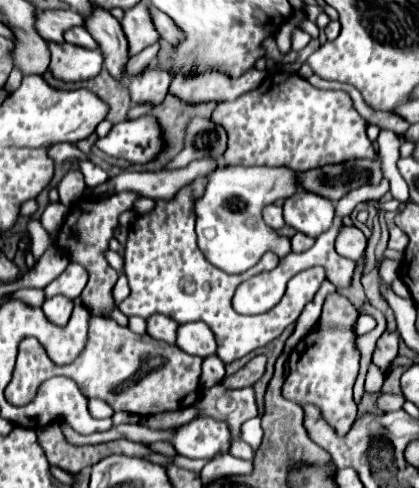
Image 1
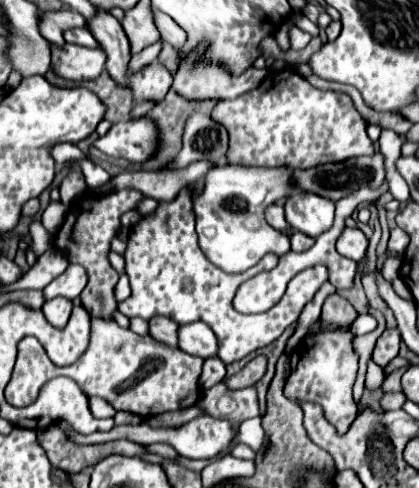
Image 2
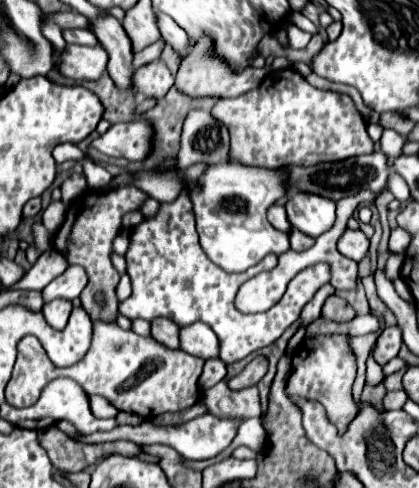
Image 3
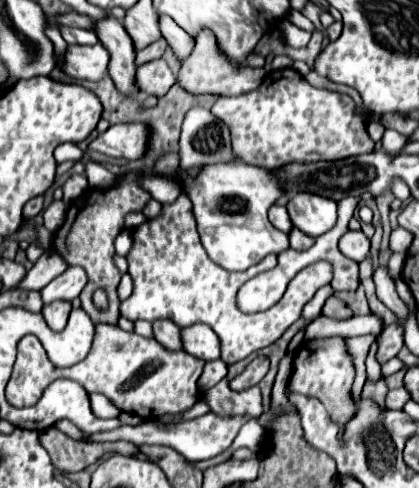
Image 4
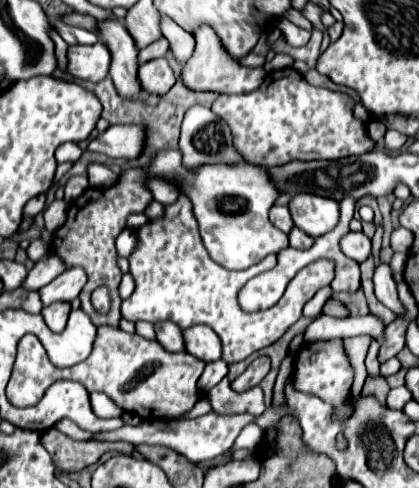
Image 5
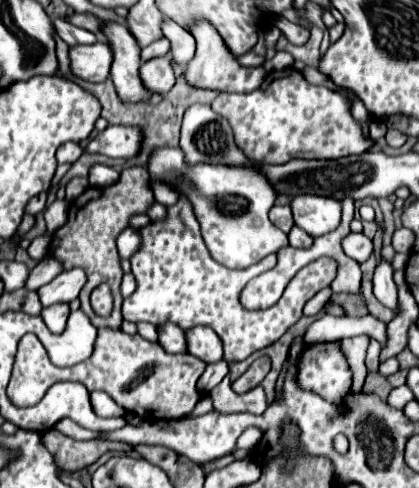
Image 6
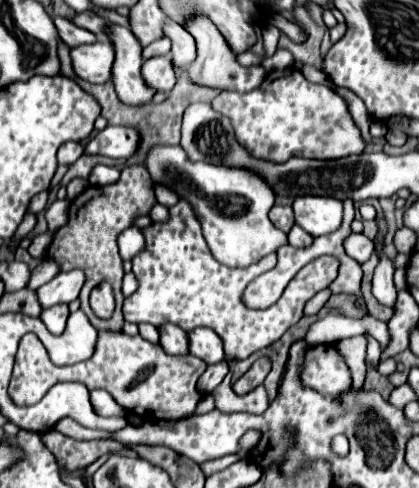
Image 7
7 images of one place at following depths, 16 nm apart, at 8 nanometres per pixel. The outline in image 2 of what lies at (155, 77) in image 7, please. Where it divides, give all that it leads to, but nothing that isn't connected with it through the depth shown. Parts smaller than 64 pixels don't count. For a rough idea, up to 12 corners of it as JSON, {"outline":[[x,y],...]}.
{"outline":[[162,62],[132,76],[134,100],[160,102],[174,76]]}

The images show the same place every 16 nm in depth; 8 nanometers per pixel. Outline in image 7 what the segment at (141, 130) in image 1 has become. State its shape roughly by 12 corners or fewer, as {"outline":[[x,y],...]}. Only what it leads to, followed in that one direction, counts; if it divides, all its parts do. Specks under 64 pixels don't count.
{"outline":[[106,126],[86,156],[130,158],[138,146],[134,128]]}

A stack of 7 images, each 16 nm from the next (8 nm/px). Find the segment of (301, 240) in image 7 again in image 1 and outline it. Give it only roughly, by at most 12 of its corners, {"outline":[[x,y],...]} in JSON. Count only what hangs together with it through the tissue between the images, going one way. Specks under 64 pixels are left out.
{"outline":[[296,232],[292,240],[294,252],[312,248],[314,238]]}

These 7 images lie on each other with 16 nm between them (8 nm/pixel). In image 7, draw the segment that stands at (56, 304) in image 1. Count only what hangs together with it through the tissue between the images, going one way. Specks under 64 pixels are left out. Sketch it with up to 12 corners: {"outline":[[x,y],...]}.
{"outline":[[68,306],[42,310],[40,320],[60,336],[68,320]]}

